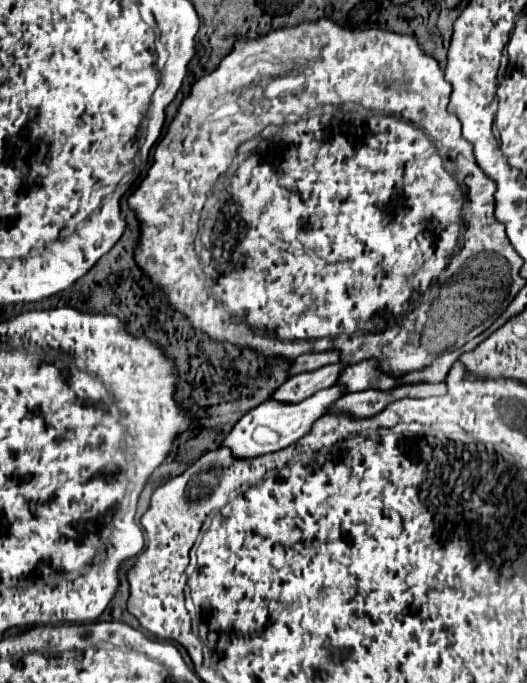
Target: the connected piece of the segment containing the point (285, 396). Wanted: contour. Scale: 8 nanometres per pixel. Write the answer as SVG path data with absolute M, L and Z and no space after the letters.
M334 363L334 365L320 367L318 371L312 371L312 373L298 373L296 377L290 377L284 385L280 385L272 395L272 399L282 403L300 403L306 397L314 395L316 391L336 385L344 367L346 365Z

